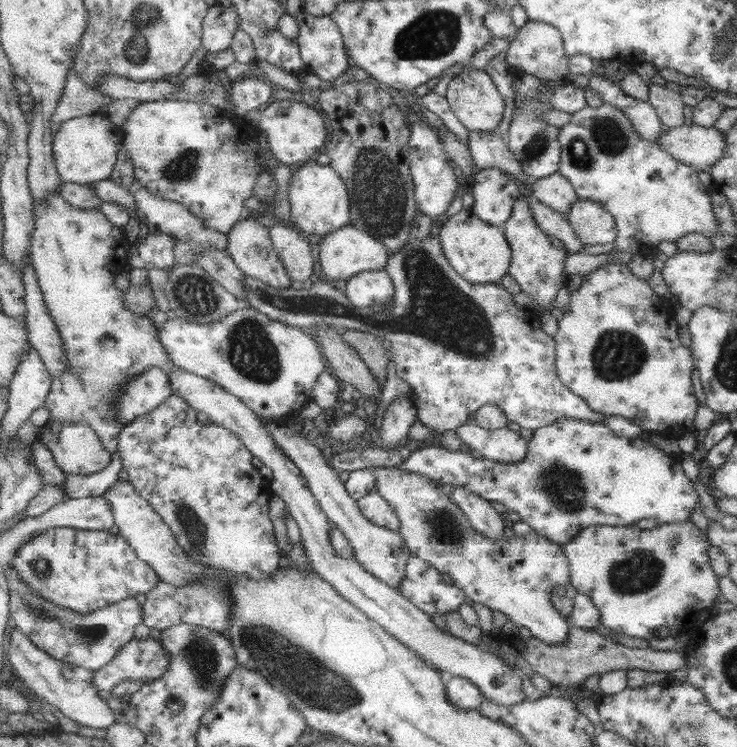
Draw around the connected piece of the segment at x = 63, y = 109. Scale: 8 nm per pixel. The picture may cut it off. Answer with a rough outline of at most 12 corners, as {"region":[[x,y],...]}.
{"region":[[73,69],[54,114],[63,124],[103,114],[117,98],[90,88]]}

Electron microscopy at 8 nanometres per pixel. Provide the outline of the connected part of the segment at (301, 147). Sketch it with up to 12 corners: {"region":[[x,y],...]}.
{"region":[[274,101],[259,120],[288,166],[316,158],[328,119],[305,102]]}

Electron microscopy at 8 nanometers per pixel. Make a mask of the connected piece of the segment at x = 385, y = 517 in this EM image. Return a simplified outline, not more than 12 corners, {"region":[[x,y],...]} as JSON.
{"region":[[379,490],[359,506],[372,522],[396,532],[402,519]]}

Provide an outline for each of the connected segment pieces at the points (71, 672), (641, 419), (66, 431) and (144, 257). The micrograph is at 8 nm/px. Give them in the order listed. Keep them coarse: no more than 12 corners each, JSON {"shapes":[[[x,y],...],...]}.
{"shapes":[[[18,627],[10,672],[78,725],[108,730],[96,670],[54,658]],[[622,262],[557,320],[559,380],[596,413],[696,434],[676,308]],[[50,420],[38,434],[68,474],[106,470],[113,454],[86,421]],[[150,232],[131,243],[131,267],[177,266],[178,237]]]}

